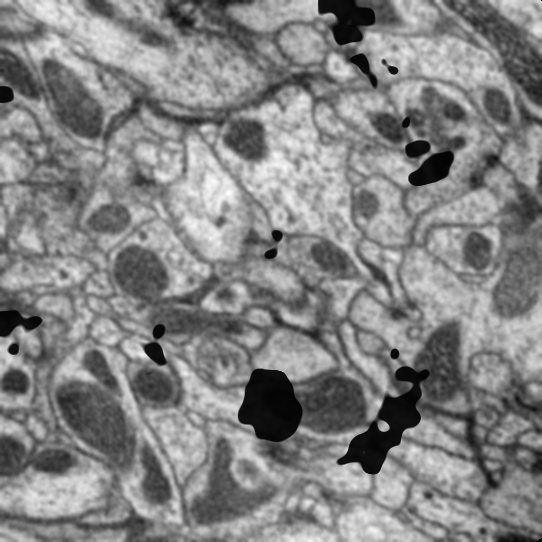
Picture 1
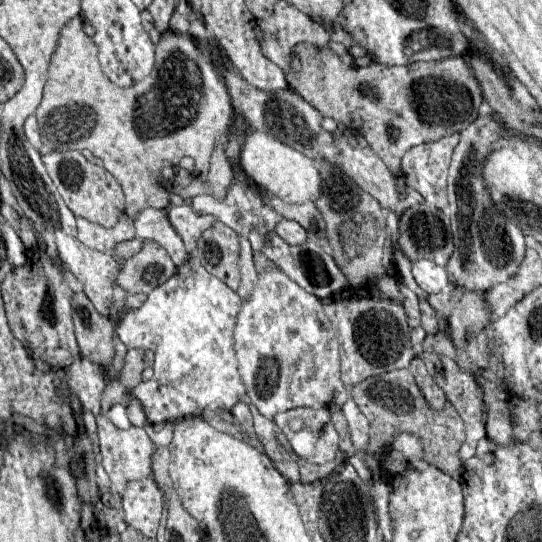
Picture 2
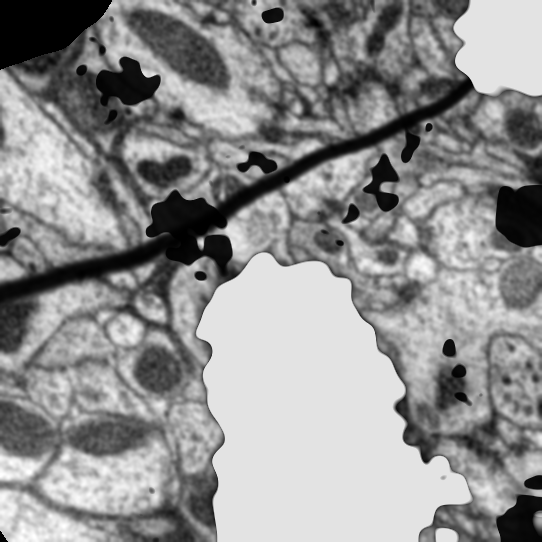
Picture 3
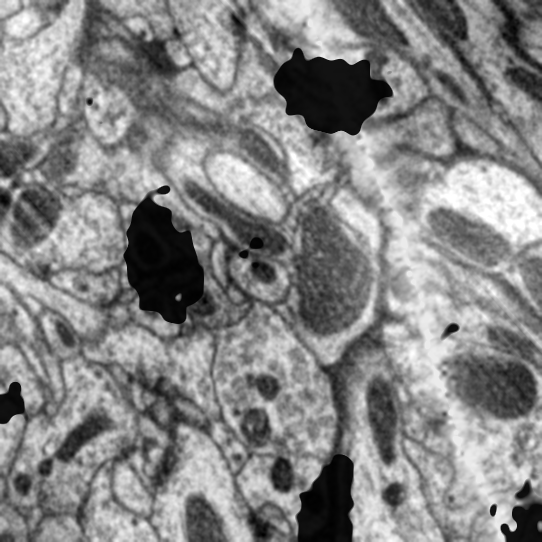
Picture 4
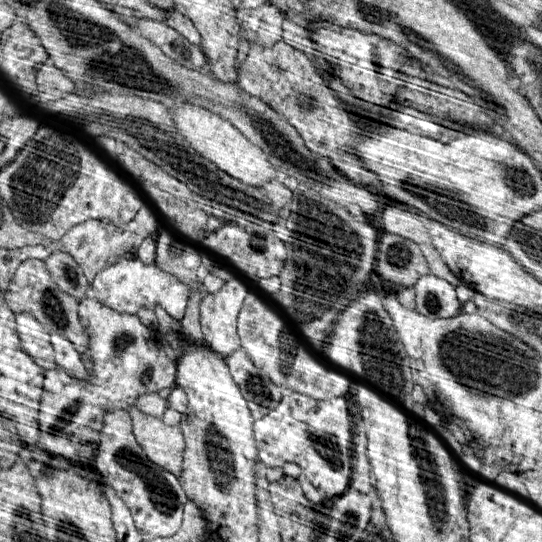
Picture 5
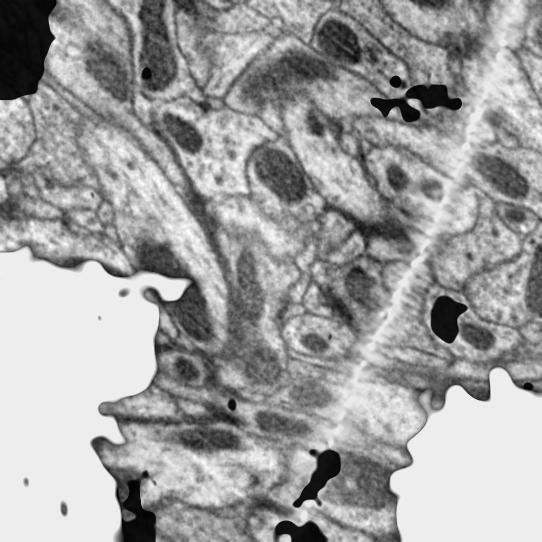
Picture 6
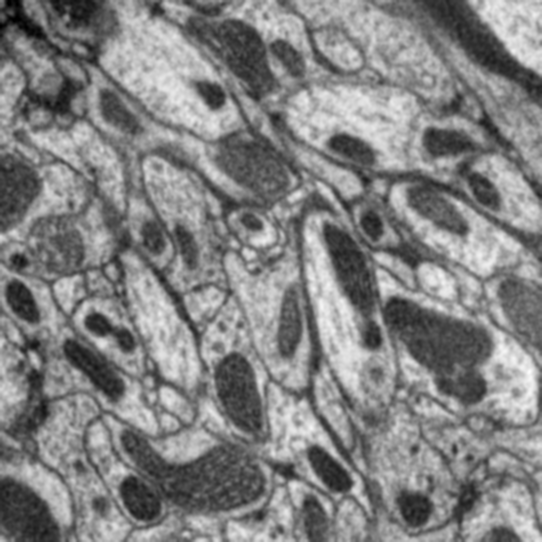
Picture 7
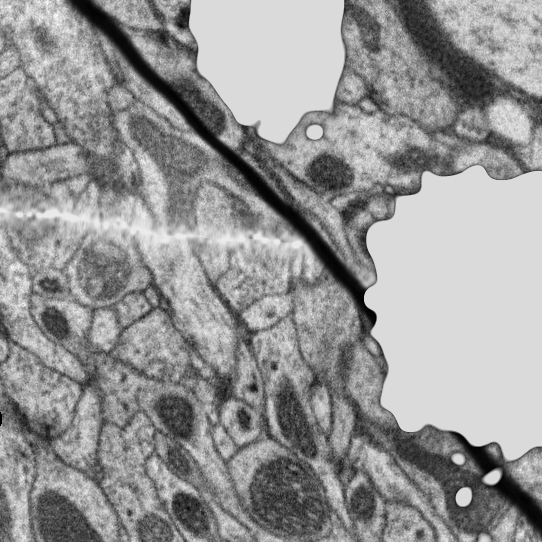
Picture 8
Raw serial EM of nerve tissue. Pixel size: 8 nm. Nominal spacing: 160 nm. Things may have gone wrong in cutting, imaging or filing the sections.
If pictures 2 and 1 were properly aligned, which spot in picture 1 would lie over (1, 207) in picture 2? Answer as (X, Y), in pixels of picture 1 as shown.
(535, 185)

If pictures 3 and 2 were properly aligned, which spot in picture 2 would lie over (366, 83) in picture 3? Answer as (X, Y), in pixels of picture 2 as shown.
(91, 401)

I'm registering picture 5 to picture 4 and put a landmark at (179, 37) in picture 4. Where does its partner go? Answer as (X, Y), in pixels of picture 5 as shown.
(181, 8)

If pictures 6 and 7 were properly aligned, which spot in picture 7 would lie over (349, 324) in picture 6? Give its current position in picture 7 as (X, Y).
(216, 227)

